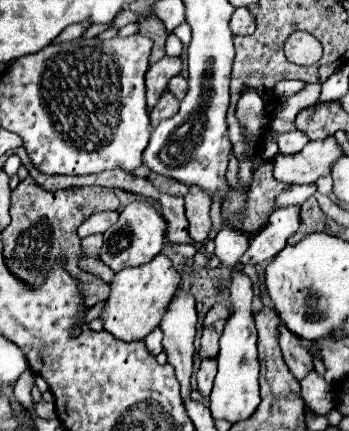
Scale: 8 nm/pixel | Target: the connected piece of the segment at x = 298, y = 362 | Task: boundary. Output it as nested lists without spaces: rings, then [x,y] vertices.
[[[283,324],[279,328],[281,328],[279,330],[279,346],[283,350],[285,364],[289,366],[289,370],[293,372],[293,376],[297,380],[301,380],[301,376],[305,376],[305,372],[309,372],[309,368],[313,368],[313,358],[309,356],[309,350],[303,346],[301,338],[297,338]]]

